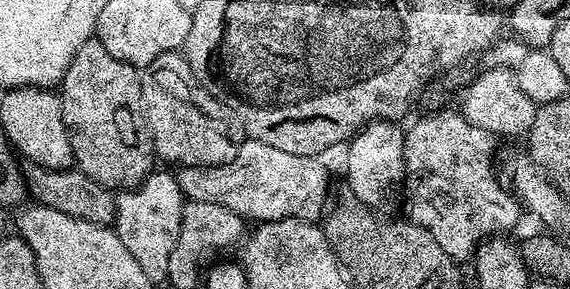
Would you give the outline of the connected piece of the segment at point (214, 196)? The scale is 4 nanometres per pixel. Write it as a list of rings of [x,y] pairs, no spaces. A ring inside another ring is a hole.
[[[247,139],[244,142],[236,148],[232,161],[226,164],[208,169],[202,166],[180,168],[177,180],[184,198],[188,202],[208,201],[224,205],[244,219],[252,217],[255,223],[283,221],[286,217],[318,222],[328,204],[327,177],[319,170],[320,158],[289,155],[289,151],[277,151],[277,147],[269,147],[269,143],[260,141]]]

